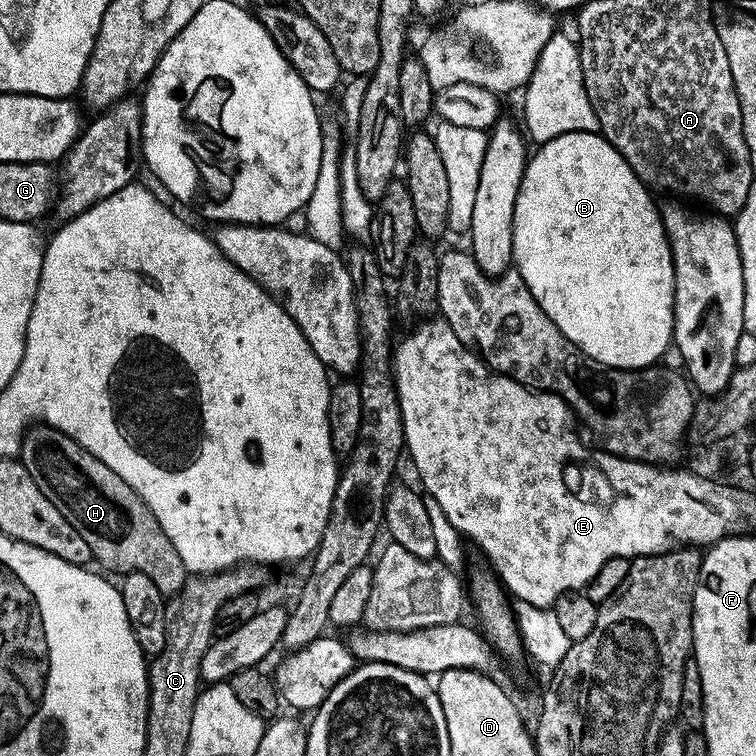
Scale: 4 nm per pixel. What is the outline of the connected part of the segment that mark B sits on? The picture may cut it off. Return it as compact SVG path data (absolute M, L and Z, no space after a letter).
M574 132L562 134L552 141L541 143L528 157L522 182L518 186L518 198L514 202L514 222L512 223L512 258L515 271L526 282L530 294L542 306L542 310L592 360L597 360L606 368L650 368L673 343L672 323L674 322L674 262L668 235L664 229L664 217L661 209L652 201L653 193L647 184L641 182L638 174L618 154L618 150L597 132Z

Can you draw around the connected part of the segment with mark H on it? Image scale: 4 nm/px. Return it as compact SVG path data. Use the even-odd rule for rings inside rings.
M32 426L25 431L18 459L26 466L30 478L34 478L34 486L38 486L38 490L42 490L42 494L46 494L46 498L50 498L50 502L58 506L62 518L66 518L66 522L70 522L70 526L74 526L74 530L78 530L78 534L86 538L86 546L90 546L92 559L97 565L101 564L101 569L109 568L104 569L109 573L146 574L146 578L150 578L150 582L158 586L165 598L178 595L190 578L188 567L184 565L182 558L178 558L174 542L166 538L162 526L158 526L158 518L154 518L146 502L142 502L140 495L130 486L126 486L126 482L122 482L122 478L118 478L118 474L114 474L114 470L110 470L106 462L94 458L94 454L86 451L77 440L70 438L65 432L47 426Z

